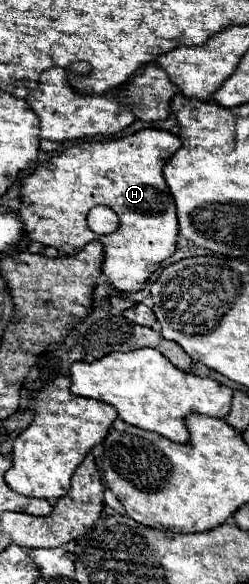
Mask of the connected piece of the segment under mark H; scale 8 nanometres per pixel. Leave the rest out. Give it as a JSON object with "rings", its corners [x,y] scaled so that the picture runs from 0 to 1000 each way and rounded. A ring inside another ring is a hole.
{"rings":[[[594,217],[482,238],[329,241],[273,252],[241,265],[209,265],[193,286],[161,283],[153,296],[129,296],[88,310],[72,372],[96,382],[96,402],[120,413],[225,423],[265,437],[297,437],[361,413],[402,413],[418,416],[410,467],[434,478],[434,485],[482,498],[578,495],[594,474],[643,457],[651,447],[667,447],[707,430],[707,402],[715,402],[707,354],[699,354],[699,341],[675,334],[675,317],[651,303],[651,286],[715,252],[723,252],[723,238],[707,231],[659,221]],[[386,351],[426,351],[474,368],[482,382],[458,399],[394,402],[361,396],[361,389],[345,385],[345,368]]]}

